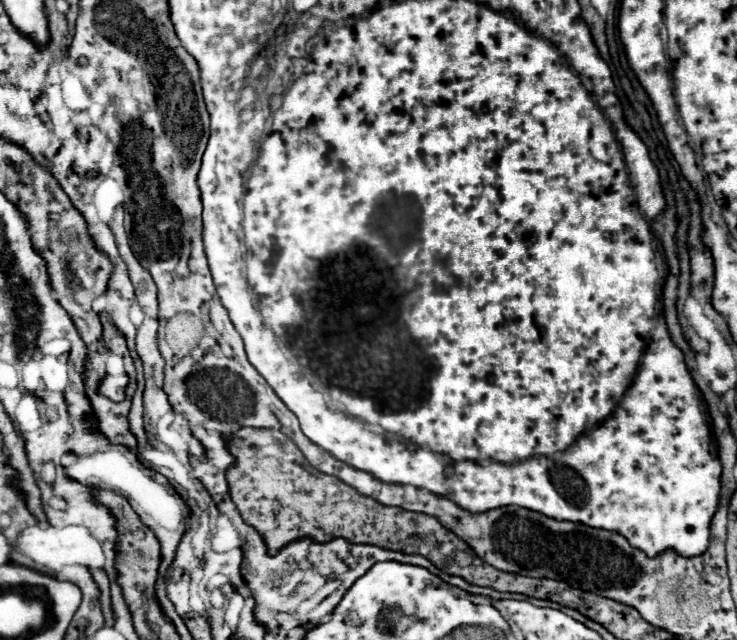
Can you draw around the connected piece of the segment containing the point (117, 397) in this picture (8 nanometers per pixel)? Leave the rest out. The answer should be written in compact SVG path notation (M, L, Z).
M106 374L104 380L100 380L100 388L98 392L114 402L122 402L124 400L124 388L128 384L128 376L126 374L118 374L118 376L112 376L112 374Z

